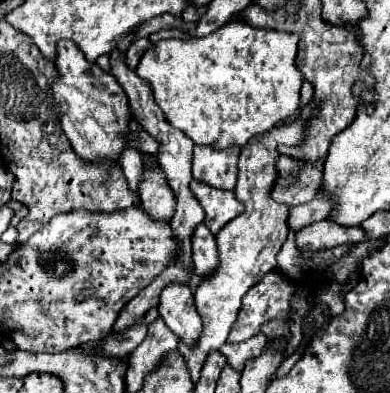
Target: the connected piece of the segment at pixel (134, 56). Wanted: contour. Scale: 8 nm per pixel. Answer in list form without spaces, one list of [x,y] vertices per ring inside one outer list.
[[[136,39],[130,47],[128,47],[128,51],[126,51],[126,63],[128,63],[128,67],[136,67],[138,65],[138,61],[140,61],[140,57],[142,57],[142,53],[146,51],[146,49],[152,49],[154,47],[154,43],[150,41],[150,39]]]

